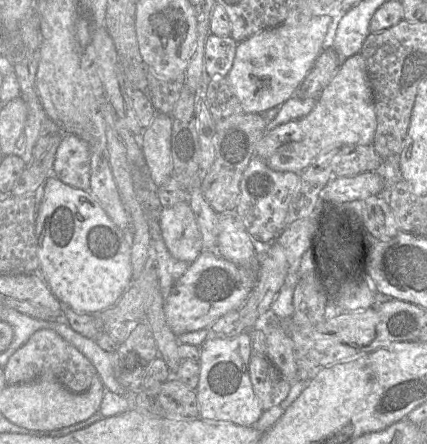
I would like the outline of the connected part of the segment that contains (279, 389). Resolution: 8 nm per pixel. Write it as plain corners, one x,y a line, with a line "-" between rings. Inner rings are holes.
252,352
249,375
263,411
279,405
290,392
291,383
267,357
260,357

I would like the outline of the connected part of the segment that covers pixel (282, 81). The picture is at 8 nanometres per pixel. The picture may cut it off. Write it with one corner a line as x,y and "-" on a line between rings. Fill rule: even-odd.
331,15
313,17
300,26
279,25
239,42
227,79
245,113
263,113
295,95
323,50

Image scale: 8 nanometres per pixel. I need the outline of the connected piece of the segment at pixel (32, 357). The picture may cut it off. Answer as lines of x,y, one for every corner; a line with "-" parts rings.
39,329
34,332
27,342
10,356
3,369
8,385
43,379
58,381
73,393
87,391
93,378
99,376
91,361
52,329

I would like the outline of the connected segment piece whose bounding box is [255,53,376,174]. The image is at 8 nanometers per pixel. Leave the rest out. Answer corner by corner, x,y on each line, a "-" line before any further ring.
361,53
348,57
339,67
330,83
321,91
315,106
305,117
281,124
266,132
255,147
255,155
260,157
275,171
301,173
323,151
340,149
350,144
370,144
376,130
376,112
372,89
368,79
365,60

